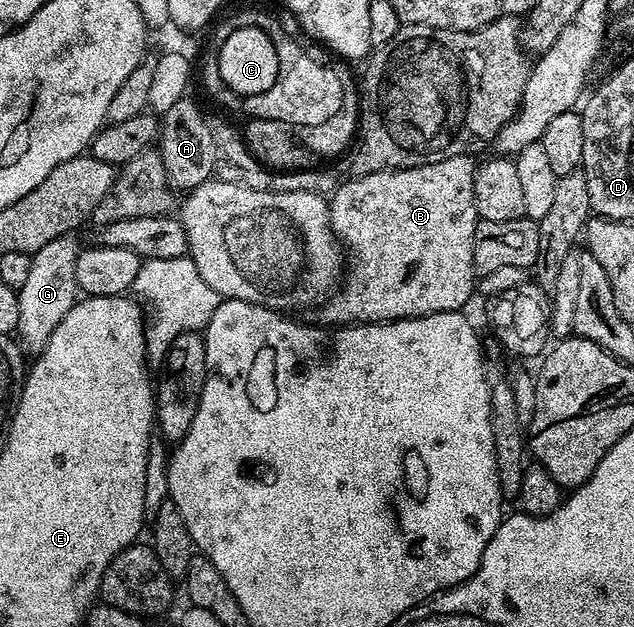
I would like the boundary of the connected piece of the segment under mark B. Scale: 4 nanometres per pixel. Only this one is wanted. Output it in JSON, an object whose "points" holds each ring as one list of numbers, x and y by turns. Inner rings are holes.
{"points":[[460,155,418,167,357,175,333,199,331,195,333,234,357,254,357,260,340,286,316,308,316,322,335,328,461,311,473,291,475,295,473,246,479,220,473,185,477,169,474,156]]}

